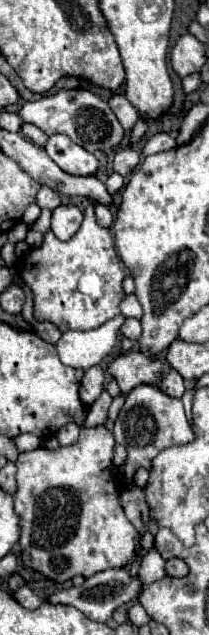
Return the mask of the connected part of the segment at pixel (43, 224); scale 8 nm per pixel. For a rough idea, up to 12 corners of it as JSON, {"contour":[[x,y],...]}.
{"contour":[[43,208],[40,217],[30,225],[45,234],[50,230],[52,213]]}

